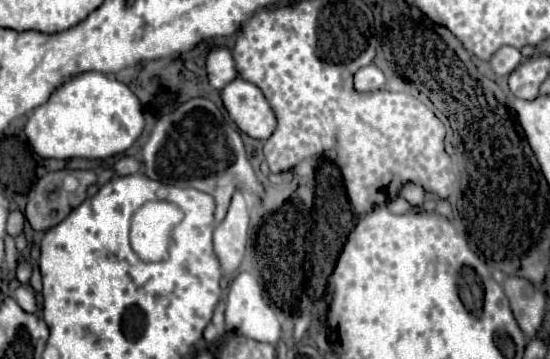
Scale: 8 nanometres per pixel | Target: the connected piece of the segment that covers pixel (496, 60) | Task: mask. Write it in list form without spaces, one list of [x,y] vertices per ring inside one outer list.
[[[503,46],[495,52],[495,56],[489,60],[489,64],[497,76],[507,76],[521,64],[521,60],[523,60],[523,56],[517,48]]]

